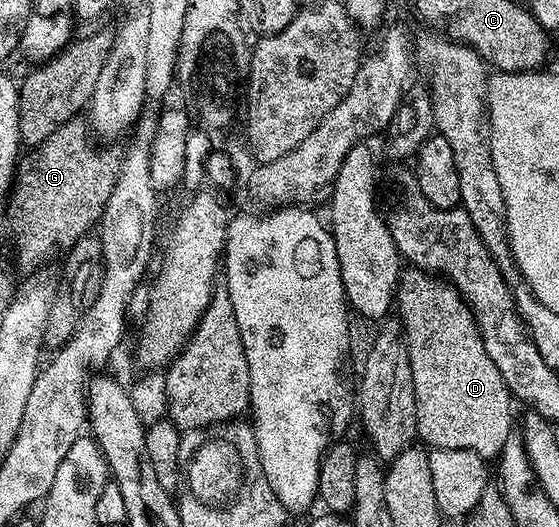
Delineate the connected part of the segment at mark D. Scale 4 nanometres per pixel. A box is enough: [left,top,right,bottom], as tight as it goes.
[397,270,513,461]

